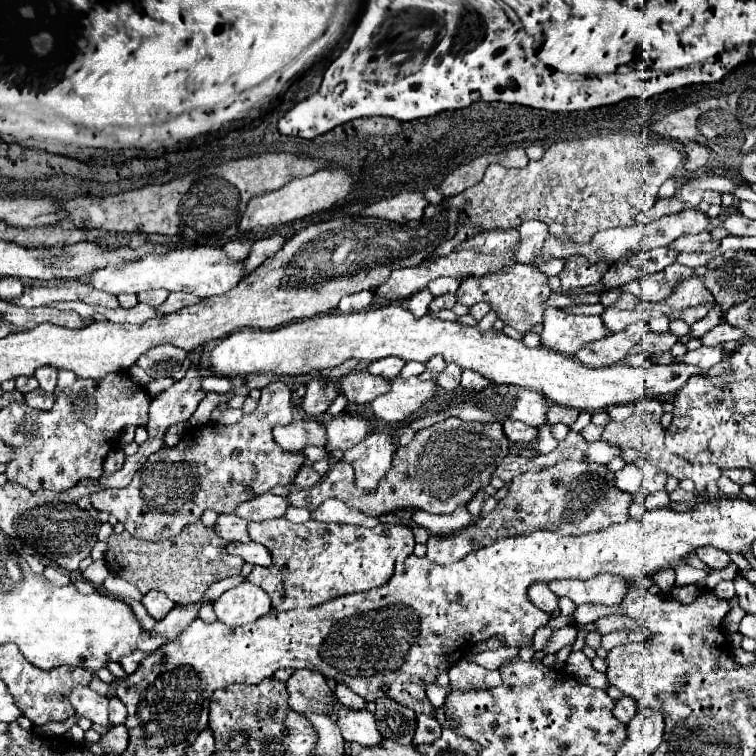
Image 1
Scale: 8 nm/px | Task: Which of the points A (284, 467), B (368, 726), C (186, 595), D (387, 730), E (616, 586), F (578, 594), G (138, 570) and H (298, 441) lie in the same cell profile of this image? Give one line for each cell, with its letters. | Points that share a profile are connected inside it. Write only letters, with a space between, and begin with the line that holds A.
A
B
C G
D
E F
H

